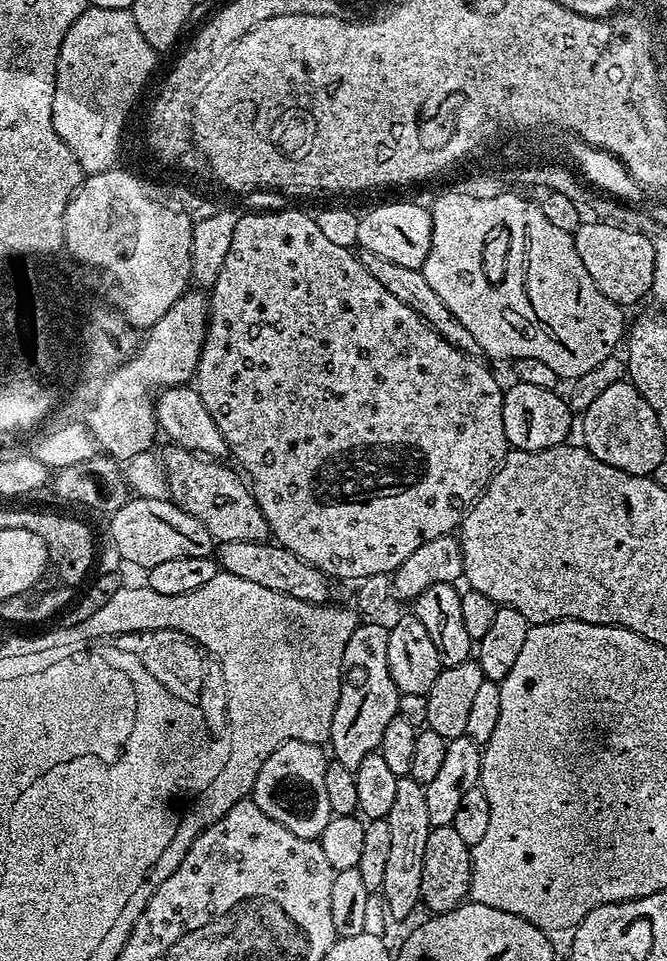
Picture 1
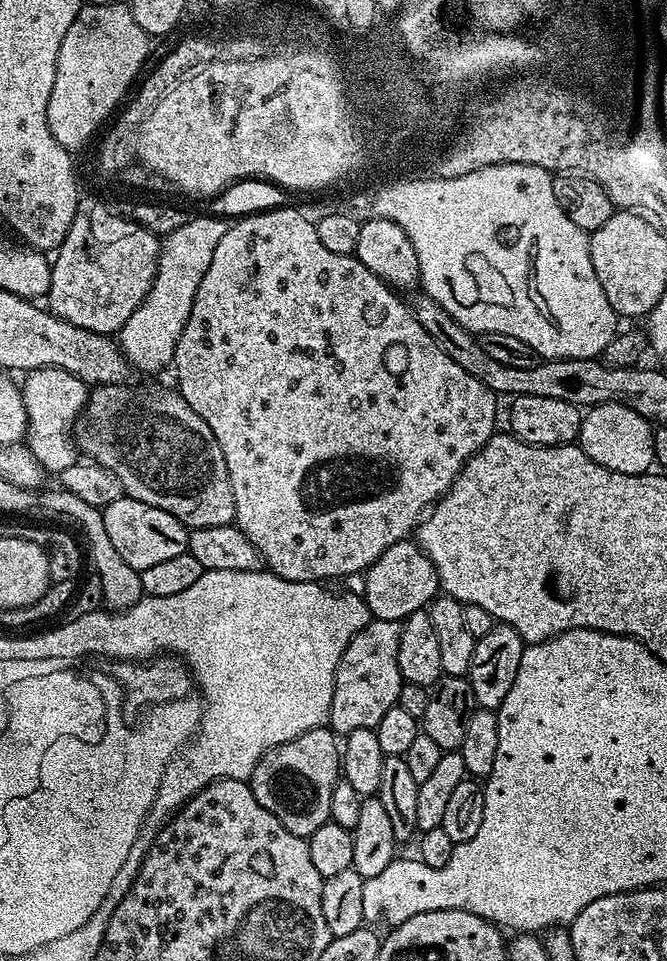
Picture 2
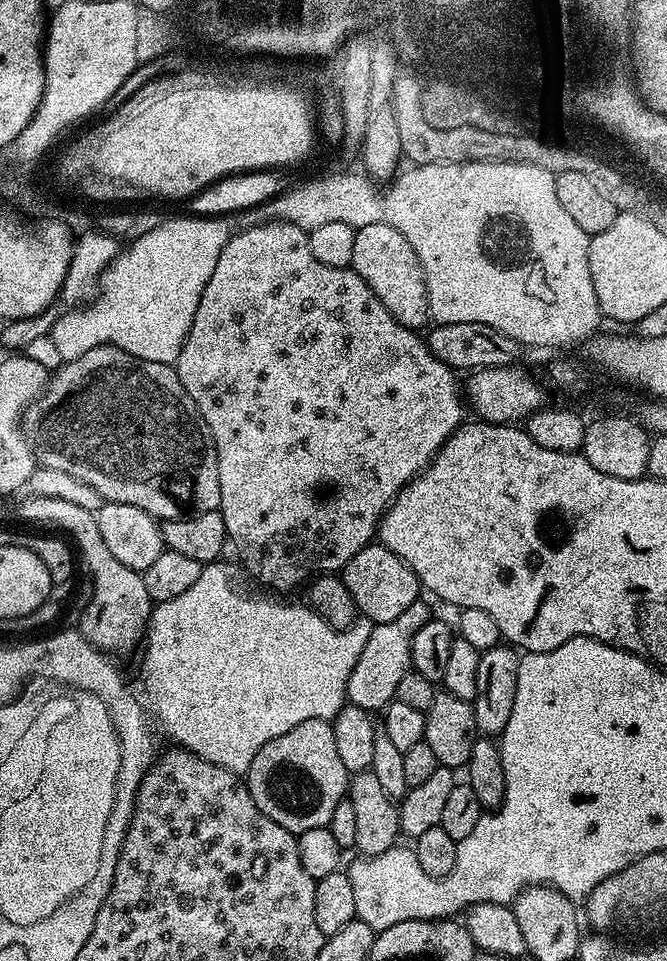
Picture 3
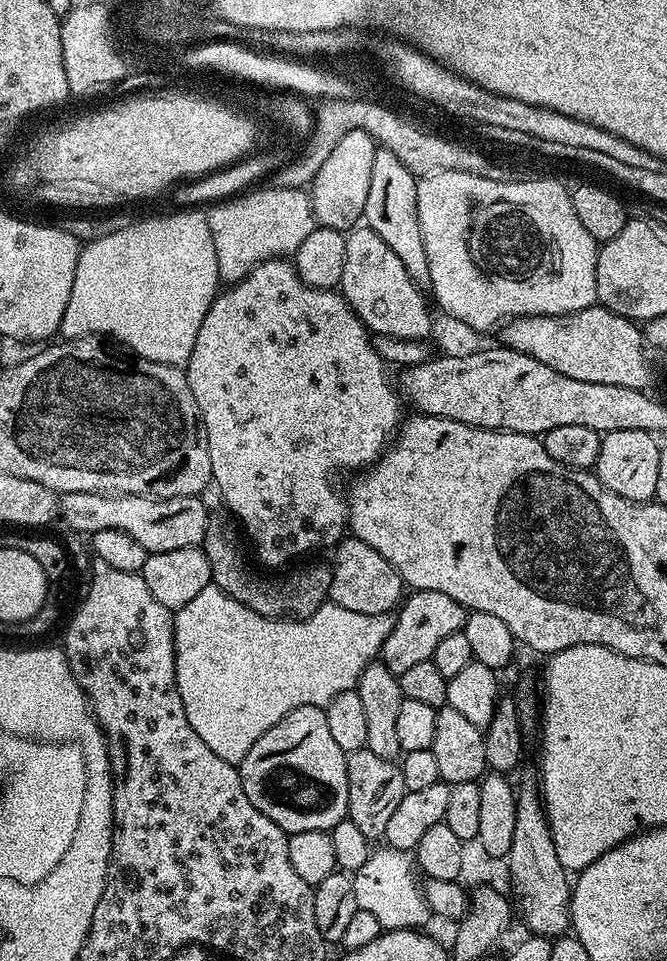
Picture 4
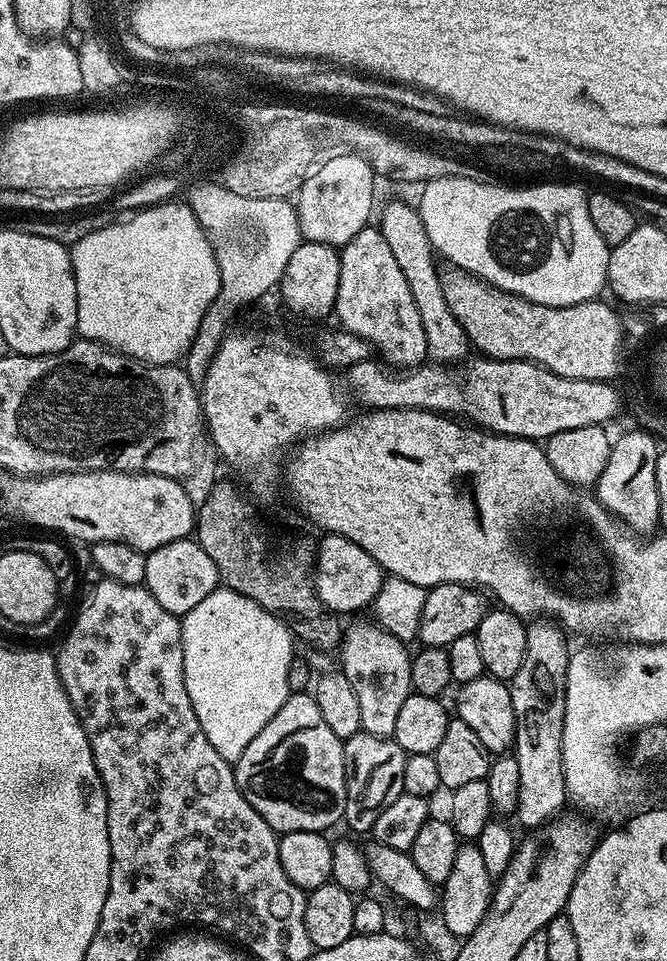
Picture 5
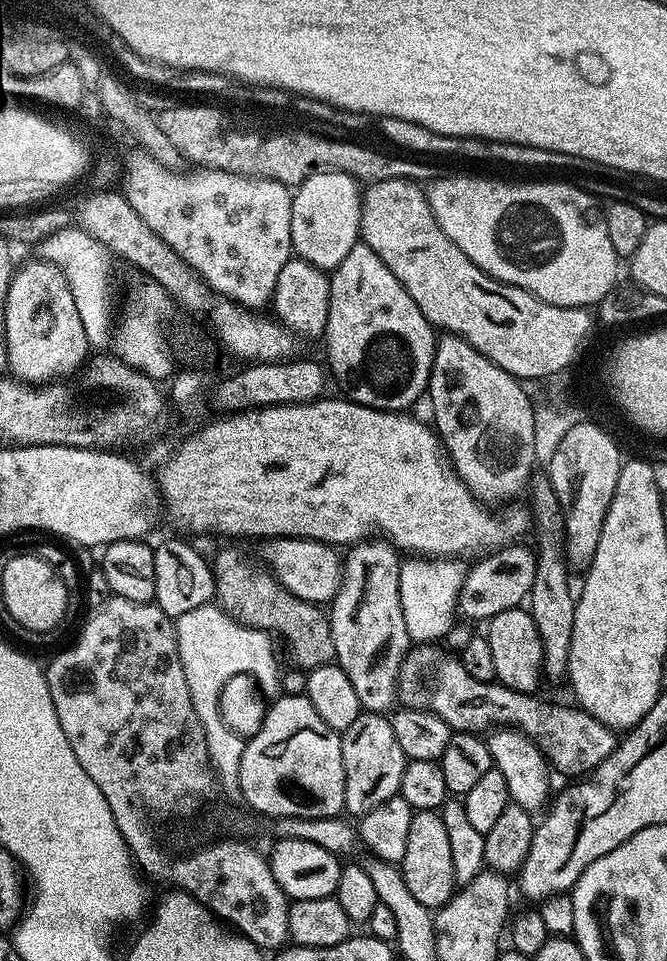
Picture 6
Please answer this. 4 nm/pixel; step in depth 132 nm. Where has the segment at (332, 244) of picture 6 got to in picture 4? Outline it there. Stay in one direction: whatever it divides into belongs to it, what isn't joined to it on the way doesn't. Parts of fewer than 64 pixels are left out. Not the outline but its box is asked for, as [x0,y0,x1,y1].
[310,128,377,232]

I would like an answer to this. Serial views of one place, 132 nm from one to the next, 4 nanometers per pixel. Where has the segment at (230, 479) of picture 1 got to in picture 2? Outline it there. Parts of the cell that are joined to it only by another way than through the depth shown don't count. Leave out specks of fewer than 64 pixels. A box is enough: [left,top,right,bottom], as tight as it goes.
[83,383,236,530]

